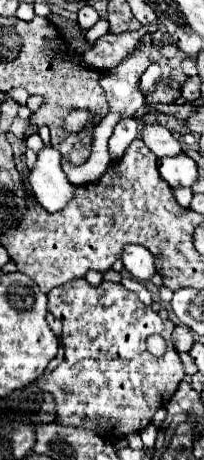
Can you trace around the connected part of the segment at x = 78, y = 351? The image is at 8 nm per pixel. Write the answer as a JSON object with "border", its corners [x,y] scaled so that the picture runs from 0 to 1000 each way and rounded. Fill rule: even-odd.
{"border":[[[397,602],[270,624],[230,646],[240,680],[309,702],[299,741],[319,754],[319,780],[270,807],[211,811],[172,833],[211,854],[240,854],[260,863],[270,915],[319,928],[466,937],[534,963],[574,963],[642,941],[701,937],[740,920],[760,893],[828,876],[877,833],[907,824],[877,767],[858,763],[838,741],[838,724],[858,711],[848,698],[789,693],[779,680],[701,663],[652,633],[623,633],[603,620],[544,611],[495,611],[485,624],[456,624]],[[760,724],[779,724],[819,741],[819,763],[789,776],[740,772],[711,754],[721,733]]]}

